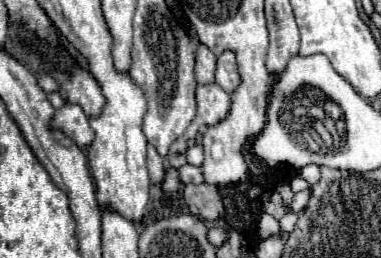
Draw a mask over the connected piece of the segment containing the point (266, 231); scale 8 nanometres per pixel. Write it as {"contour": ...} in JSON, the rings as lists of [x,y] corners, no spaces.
{"contour":[[[263,213],[261,219],[259,219],[259,233],[261,233],[261,239],[271,237],[273,233],[281,233],[281,229],[279,229],[279,221],[273,219],[273,217],[269,217],[267,213]]]}

